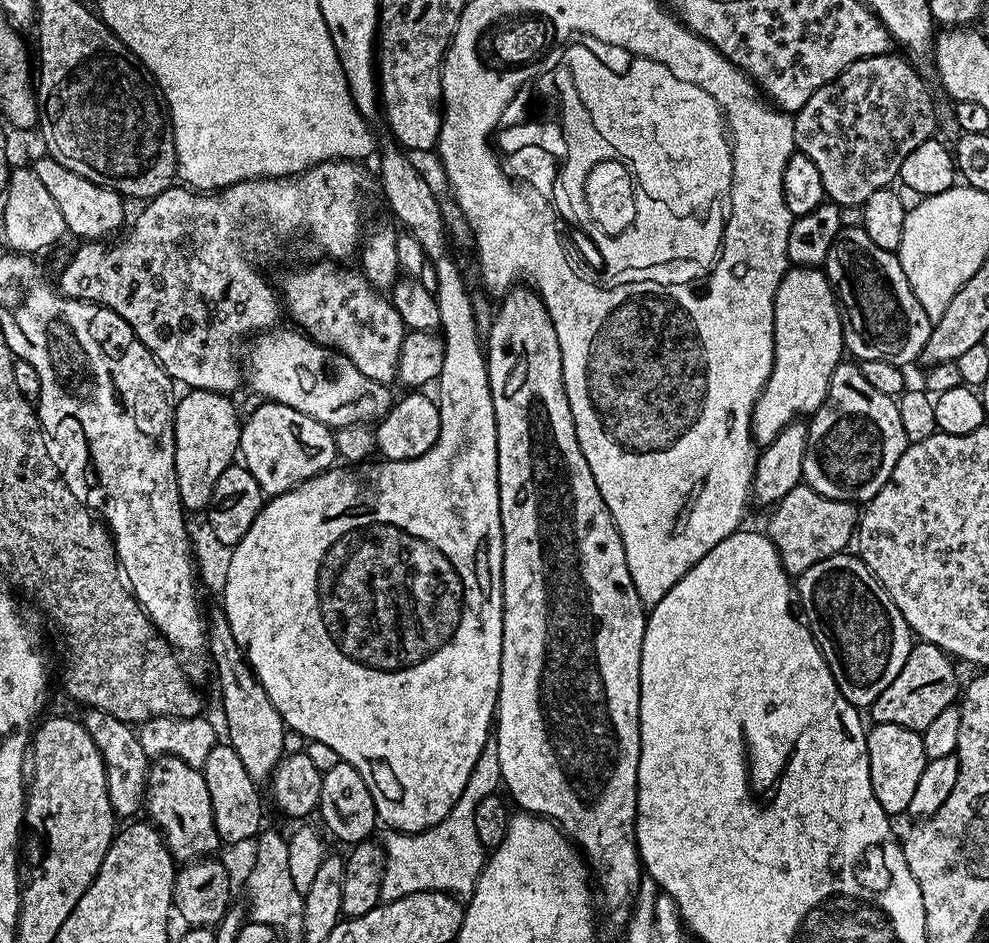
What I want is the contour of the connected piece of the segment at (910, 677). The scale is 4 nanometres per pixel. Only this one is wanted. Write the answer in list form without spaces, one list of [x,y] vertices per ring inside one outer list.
[[[923,642],[913,643],[906,658],[906,666],[898,670],[898,678],[894,678],[894,682],[890,682],[890,686],[886,686],[886,690],[882,690],[882,694],[878,694],[878,698],[872,703],[871,719],[878,724],[906,726],[910,730],[923,733],[924,728],[930,726],[930,722],[934,722],[938,714],[942,714],[942,710],[957,703],[962,680],[960,684],[955,666],[957,667],[953,657],[938,646]]]

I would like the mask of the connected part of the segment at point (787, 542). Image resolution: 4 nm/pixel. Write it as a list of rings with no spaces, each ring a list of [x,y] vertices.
[[[803,482],[794,486],[794,490],[790,490],[790,494],[786,494],[786,498],[782,498],[779,504],[775,505],[773,512],[776,513],[768,520],[766,535],[774,542],[784,571],[792,578],[799,578],[803,572],[810,570],[810,566],[814,566],[814,562],[822,558],[841,555],[847,549],[844,547],[847,544],[849,547],[853,543],[858,527],[858,508],[853,501],[831,500],[818,494],[809,484]]]

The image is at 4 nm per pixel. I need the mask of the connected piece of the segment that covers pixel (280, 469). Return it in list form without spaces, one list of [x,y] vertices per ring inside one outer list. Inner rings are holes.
[[[260,402],[246,416],[240,429],[238,456],[268,498],[297,488],[304,480],[328,471],[338,460],[333,429],[310,418],[310,414],[271,402]]]

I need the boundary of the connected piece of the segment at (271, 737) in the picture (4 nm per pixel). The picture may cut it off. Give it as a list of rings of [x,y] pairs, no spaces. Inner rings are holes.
[[[216,606],[212,613],[207,613],[206,631],[206,650],[212,654],[212,664],[220,679],[220,704],[224,707],[224,720],[228,723],[227,743],[231,744],[234,754],[238,754],[242,766],[246,766],[246,774],[250,774],[252,780],[267,781],[286,755],[284,719],[278,714],[274,702],[270,702],[270,694],[266,694],[262,682],[244,657],[244,651],[238,646],[223,607]]]

